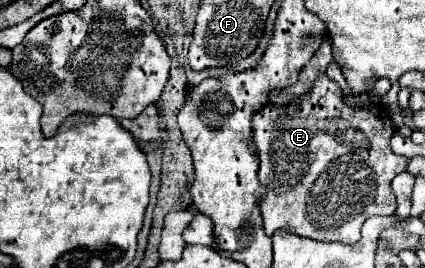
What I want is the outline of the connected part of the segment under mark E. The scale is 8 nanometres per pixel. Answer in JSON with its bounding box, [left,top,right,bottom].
[252,75,408,245]

